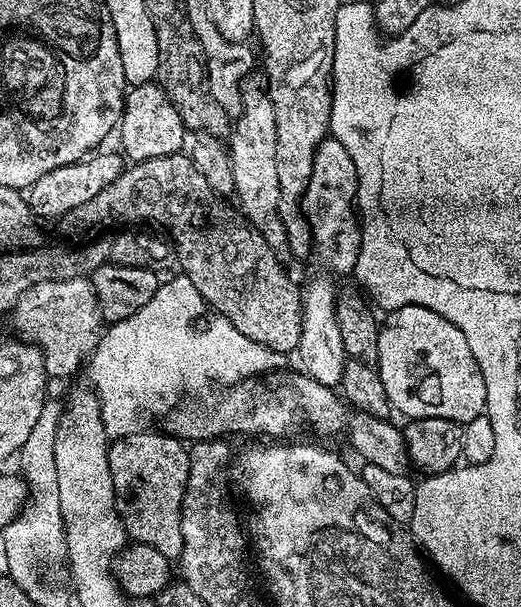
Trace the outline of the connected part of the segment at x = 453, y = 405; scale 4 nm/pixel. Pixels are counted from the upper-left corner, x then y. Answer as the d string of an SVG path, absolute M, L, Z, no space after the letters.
M401 306L386 313L385 319L377 338L377 371L390 407L395 412L399 411L407 420L445 418L461 425L486 413L485 378L473 358L473 350L469 350L469 342L465 342L465 334L461 334L453 322L425 306Z

